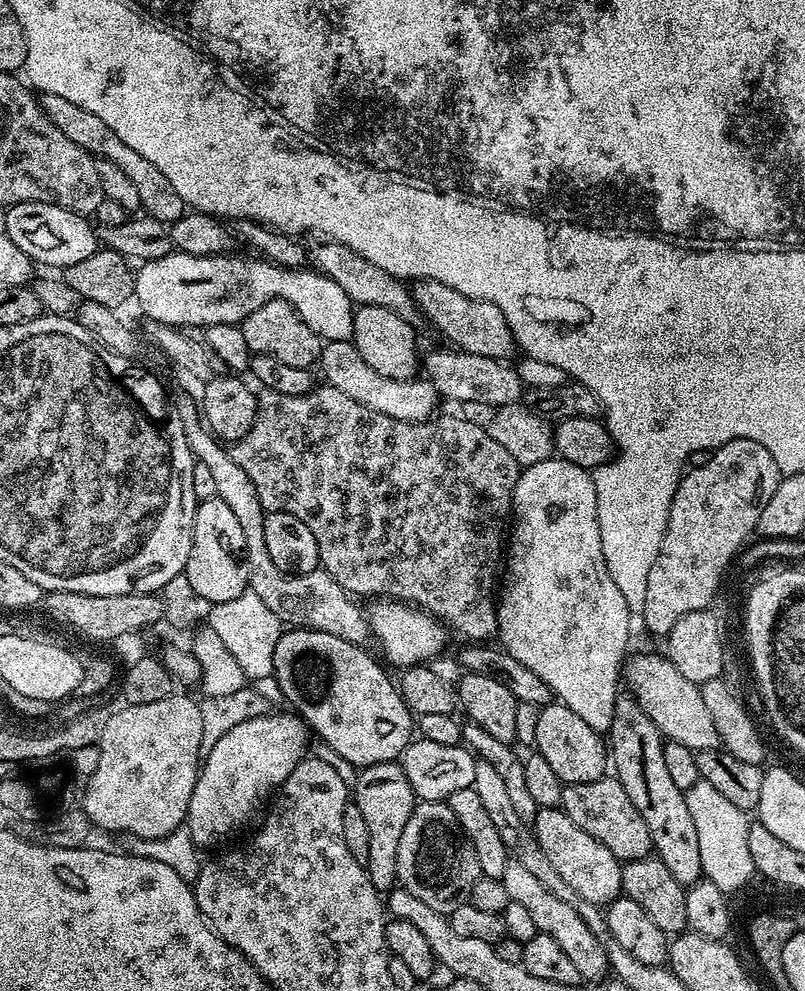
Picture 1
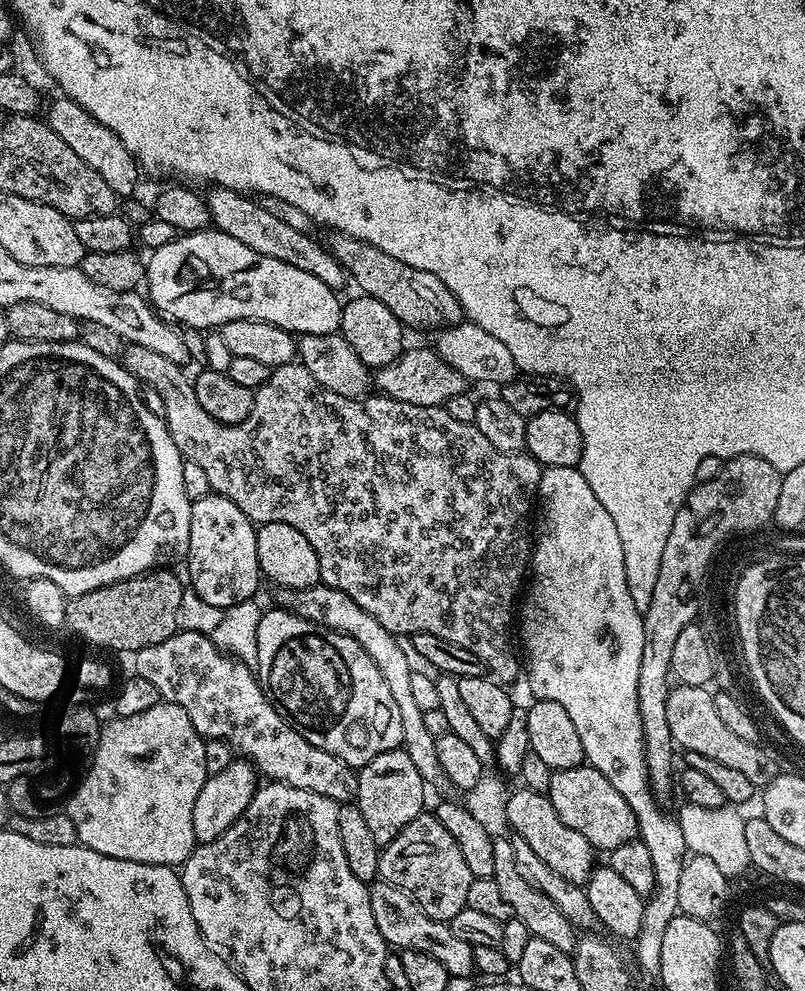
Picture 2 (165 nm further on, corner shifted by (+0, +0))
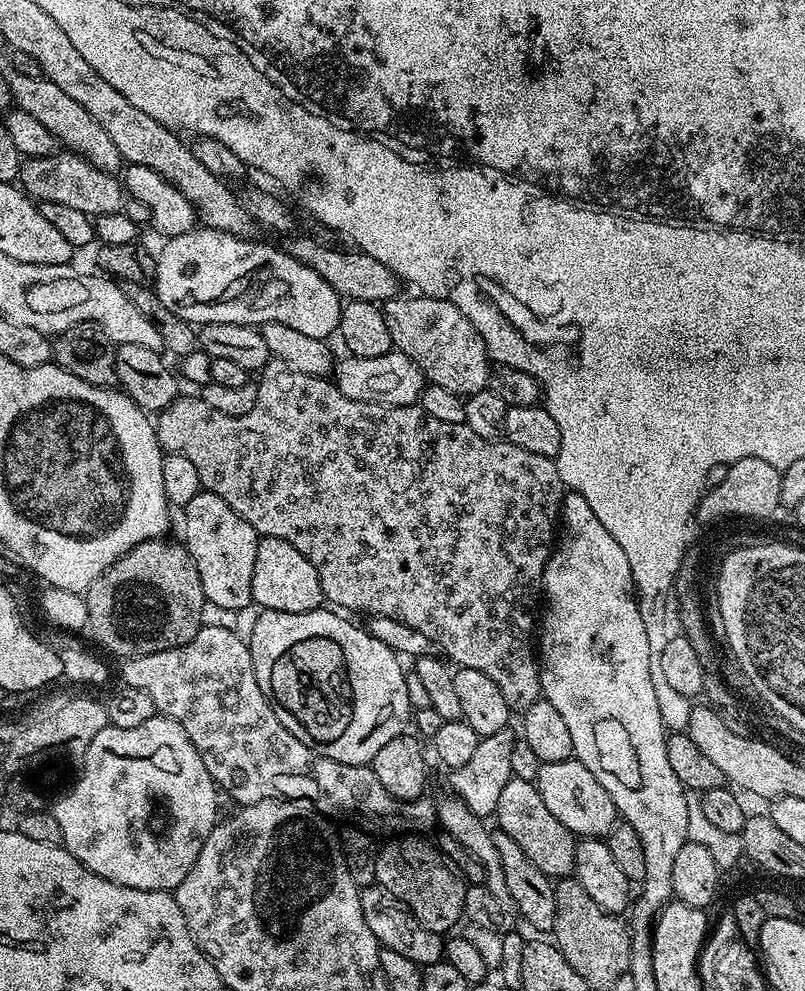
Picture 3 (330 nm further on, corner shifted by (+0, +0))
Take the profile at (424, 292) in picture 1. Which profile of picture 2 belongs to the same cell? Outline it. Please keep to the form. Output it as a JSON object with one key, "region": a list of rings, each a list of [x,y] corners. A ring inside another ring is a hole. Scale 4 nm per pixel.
{"region":[[[332,230],[327,235],[324,242],[328,251],[343,265],[353,285],[356,284],[363,295],[377,298],[384,306],[389,307],[390,312],[405,327],[438,330],[455,327],[463,321],[464,315],[457,296],[436,274],[407,266],[406,262],[391,257],[386,251],[354,239],[344,232]]]}

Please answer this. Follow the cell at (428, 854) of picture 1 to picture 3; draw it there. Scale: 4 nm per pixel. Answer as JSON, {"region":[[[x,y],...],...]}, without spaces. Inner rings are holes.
{"region":[[[404,836],[381,847],[376,854],[376,883],[394,894],[422,926],[441,934],[464,920],[465,881],[444,861],[444,856],[428,840]]]}

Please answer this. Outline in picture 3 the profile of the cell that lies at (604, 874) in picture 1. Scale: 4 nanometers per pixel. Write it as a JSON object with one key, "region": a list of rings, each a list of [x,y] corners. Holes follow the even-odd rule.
{"region":[[[520,778],[513,779],[512,783],[505,788],[502,798],[498,802],[494,820],[500,823],[497,824],[499,831],[510,834],[510,838],[514,838],[514,842],[518,842],[518,846],[522,846],[524,853],[536,863],[537,868],[548,874],[556,871],[564,874],[567,873],[564,871],[569,871],[574,851],[574,836],[566,826],[562,826],[562,822],[558,822],[554,818],[554,814],[550,814],[550,810],[546,810],[546,802],[542,802],[542,794],[538,794],[535,783],[528,781],[527,784]]]}

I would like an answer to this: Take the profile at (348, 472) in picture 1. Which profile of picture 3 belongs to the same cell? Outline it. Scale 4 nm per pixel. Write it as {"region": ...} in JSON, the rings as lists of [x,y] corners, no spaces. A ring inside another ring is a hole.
{"region":[[[275,358],[269,359],[268,365],[259,373],[256,389],[258,402],[254,410],[241,416],[218,414],[214,406],[206,406],[206,402],[196,394],[177,395],[173,404],[163,408],[154,420],[161,449],[168,454],[182,454],[182,458],[190,458],[190,462],[198,466],[201,489],[218,494],[218,498],[246,518],[246,522],[250,522],[250,526],[254,526],[261,537],[282,538],[302,553],[312,563],[314,570],[318,570],[324,599],[329,605],[340,610],[349,608],[352,612],[364,612],[368,616],[394,618],[400,624],[422,630],[426,638],[430,638],[441,649],[445,648],[449,656],[457,660],[460,668],[482,670],[482,674],[486,674],[486,678],[490,678],[494,686],[502,690],[508,707],[513,710],[529,708],[535,700],[541,699],[540,661],[534,647],[534,637],[538,632],[536,603],[542,600],[544,571],[554,551],[558,521],[566,495],[555,459],[530,454],[530,450],[522,450],[522,446],[507,442],[489,442],[482,438],[482,434],[474,434],[468,424],[442,422],[426,414],[426,410],[416,404],[388,407],[355,401],[342,394],[335,382],[329,382],[322,376],[302,374]]]}

